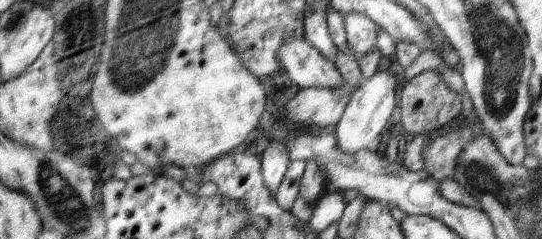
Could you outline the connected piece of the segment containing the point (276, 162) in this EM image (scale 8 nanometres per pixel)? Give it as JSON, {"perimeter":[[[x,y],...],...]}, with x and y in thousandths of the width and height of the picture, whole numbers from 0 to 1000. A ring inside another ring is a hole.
{"perimeter":[[[498,586],[483,640],[483,661],[480,661],[482,732],[489,782],[500,803],[504,824],[524,745],[535,678],[533,665],[530,619],[517,590]]]}

